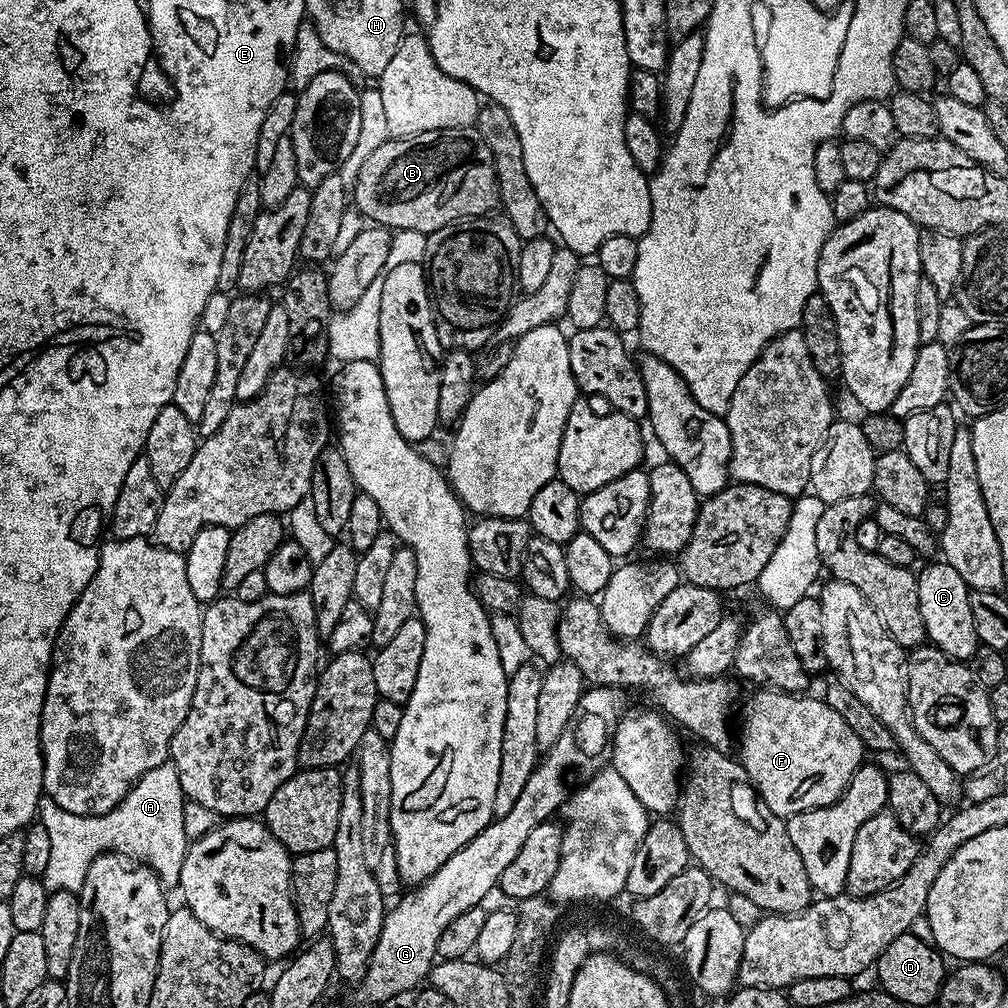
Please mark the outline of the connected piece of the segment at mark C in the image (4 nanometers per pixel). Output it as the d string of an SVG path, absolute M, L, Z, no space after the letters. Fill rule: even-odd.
M934 562L925 563L928 565L922 570L919 569L916 577L918 610L922 610L922 622L926 626L926 637L930 641L931 647L942 650L947 656L951 656L953 660L971 661L978 641L974 630L974 614L970 614L969 586L966 582L962 582L962 574L958 574L958 570L954 570L954 566L943 562L930 563Z

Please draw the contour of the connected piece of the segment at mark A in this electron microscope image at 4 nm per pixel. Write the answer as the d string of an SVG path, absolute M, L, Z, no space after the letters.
M170 762L147 772L117 808L101 816L70 814L59 808L49 796L41 795L38 823L46 826L46 834L50 834L50 863L42 877L45 888L49 893L79 894L86 870L90 870L90 862L94 862L96 856L115 854L147 866L165 889L175 889L180 883L182 862L190 843L183 826L185 801L178 772Z

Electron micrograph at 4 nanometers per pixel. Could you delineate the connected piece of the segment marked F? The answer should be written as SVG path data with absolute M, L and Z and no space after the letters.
M775 690L753 692L744 729L738 732L738 761L762 802L783 818L833 804L865 763L862 739L822 698Z

